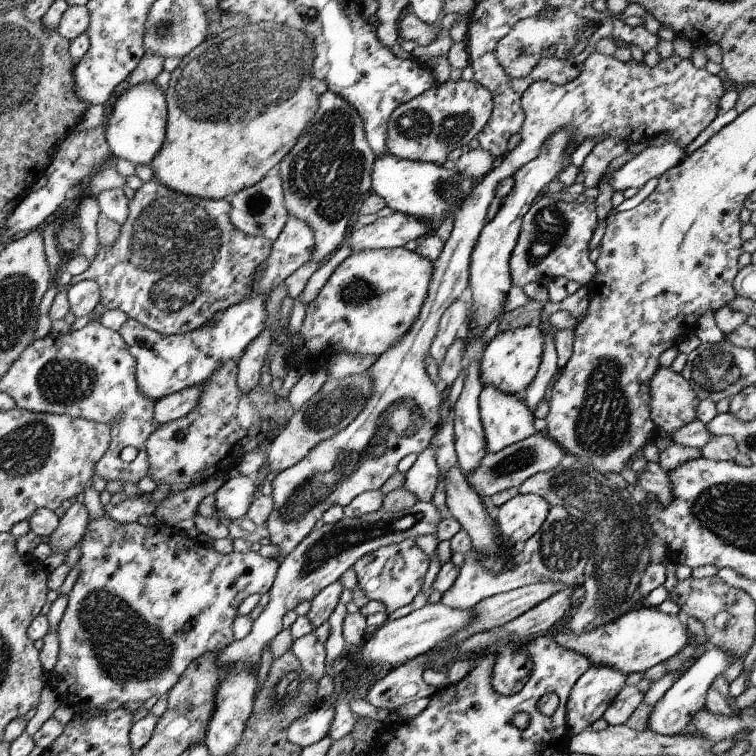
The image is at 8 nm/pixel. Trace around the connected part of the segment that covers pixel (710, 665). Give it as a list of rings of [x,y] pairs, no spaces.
[[[709,646],[708,650],[697,658],[688,670],[680,675],[675,683],[653,706],[648,716],[647,729],[659,735],[675,735],[690,726],[690,722],[706,704],[706,694],[714,679],[732,664],[728,653],[718,647]]]

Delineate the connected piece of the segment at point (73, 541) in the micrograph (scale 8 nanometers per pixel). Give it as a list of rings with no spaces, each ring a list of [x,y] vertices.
[[[74,503],[59,519],[59,526],[49,537],[51,552],[66,552],[72,550],[84,536],[89,523],[89,513],[82,503]]]

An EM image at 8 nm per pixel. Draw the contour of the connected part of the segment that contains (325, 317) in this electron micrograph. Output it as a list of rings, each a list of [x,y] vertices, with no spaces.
[[[405,247],[368,249],[350,253],[334,269],[325,285],[319,290],[318,296],[305,308],[301,329],[292,335],[284,332],[283,342],[286,347],[288,364],[305,368],[325,366],[330,356],[335,351],[341,350],[360,354],[379,354],[379,356],[387,352],[388,347],[406,334],[419,317],[432,273],[432,262],[420,256],[416,251],[409,251]]]

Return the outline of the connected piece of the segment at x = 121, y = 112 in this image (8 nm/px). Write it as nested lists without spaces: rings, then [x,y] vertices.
[[[156,80],[131,86],[114,100],[105,117],[105,137],[113,158],[150,164],[162,150],[167,134],[167,97]]]

